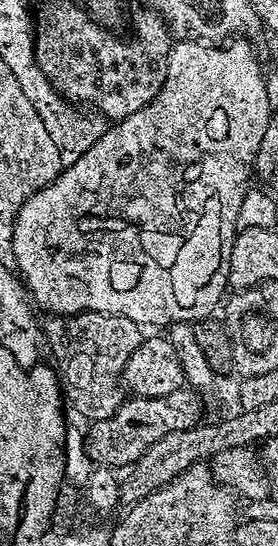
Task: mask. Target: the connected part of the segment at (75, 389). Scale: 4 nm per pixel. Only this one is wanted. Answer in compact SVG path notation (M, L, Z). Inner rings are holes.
M78 312L76 316L49 314L44 317L45 336L49 339L49 352L53 355L52 363L59 373L59 383L66 401L73 403L73 408L85 419L85 422L111 418L115 410L123 403L123 377L127 358L135 354L143 339L142 325L136 324L126 316L112 316L106 312Z

